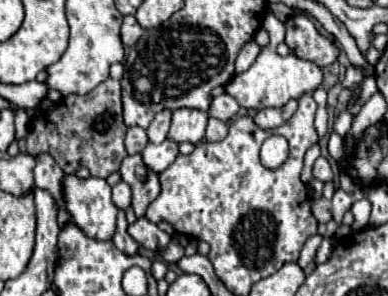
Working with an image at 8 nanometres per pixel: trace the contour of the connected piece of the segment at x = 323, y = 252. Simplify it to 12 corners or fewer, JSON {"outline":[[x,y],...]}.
{"outline":[[324,238],[314,262],[322,264],[332,254],[332,240]]}

